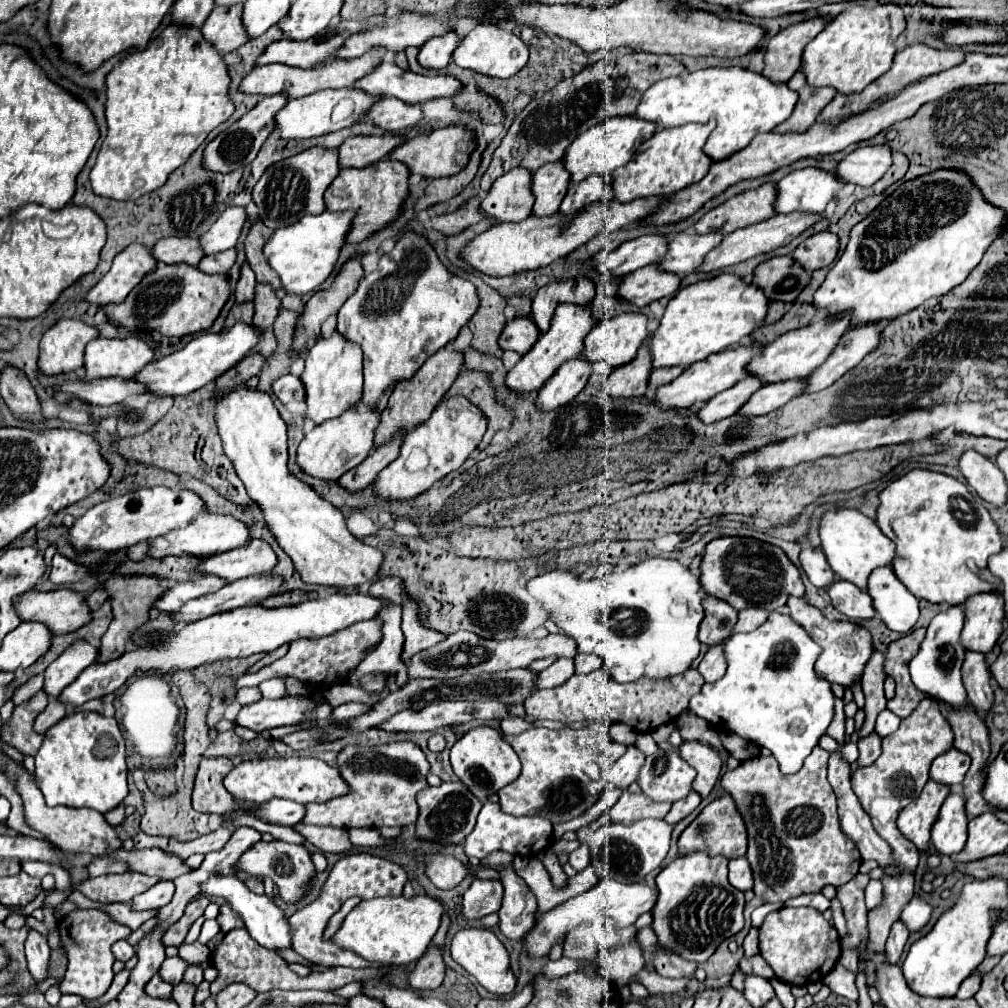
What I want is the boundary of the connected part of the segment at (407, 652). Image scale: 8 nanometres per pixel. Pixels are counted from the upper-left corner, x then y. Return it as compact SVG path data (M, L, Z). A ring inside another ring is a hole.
M404 592L404 602L402 602L402 632L406 638L404 652L402 652L404 663L416 652L434 646L448 636L448 634L442 634L438 630L426 628L418 616L418 610L420 610L418 604L408 599L408 594Z

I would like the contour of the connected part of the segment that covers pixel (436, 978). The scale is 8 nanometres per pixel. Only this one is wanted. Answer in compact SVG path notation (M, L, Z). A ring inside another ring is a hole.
M442 916L440 930L436 932L432 944L424 952L424 956L416 962L416 968L410 974L410 986L418 990L434 990L442 984L444 980L444 960L442 960L442 950L444 950L444 940L450 930L450 916Z

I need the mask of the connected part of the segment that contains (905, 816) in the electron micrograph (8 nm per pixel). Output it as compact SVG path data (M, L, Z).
M928 780L922 794L920 794L920 798L910 802L898 816L900 832L910 842L914 842L920 852L928 848L930 828L932 828L934 820L938 818L940 806L944 804L948 794L950 794L950 786Z

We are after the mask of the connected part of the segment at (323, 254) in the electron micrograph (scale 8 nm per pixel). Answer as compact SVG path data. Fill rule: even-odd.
M322 212L322 214L306 214L296 224L286 228L278 228L272 238L264 244L264 256L270 268L280 278L280 288L288 294L306 294L318 288L332 272L338 250L344 244L344 236L352 222L350 212Z

